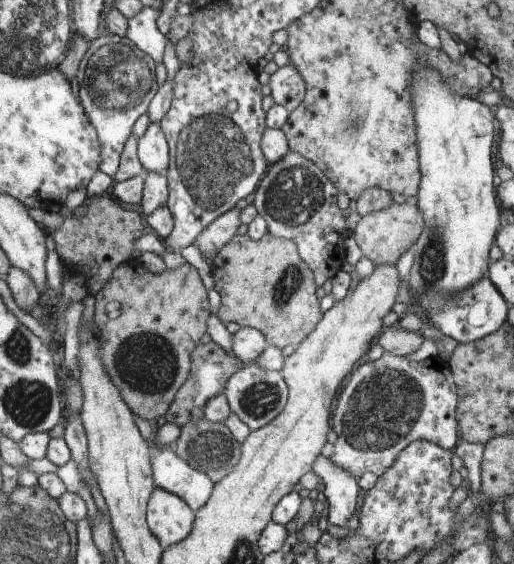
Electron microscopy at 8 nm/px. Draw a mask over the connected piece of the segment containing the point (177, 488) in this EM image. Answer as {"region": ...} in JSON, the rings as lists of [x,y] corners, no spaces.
{"region":[[[158,423],[154,424],[154,433],[150,440],[148,440],[148,447],[152,447],[152,467],[155,468],[156,485],[160,489],[164,489],[168,492],[172,492],[180,496],[187,502],[188,507],[192,508],[192,511],[198,512],[199,509],[207,505],[208,499],[211,498],[212,490],[215,489],[215,483],[205,473],[196,471],[192,465],[188,465],[178,453],[176,453],[174,445],[158,445],[156,441],[156,429]]]}

